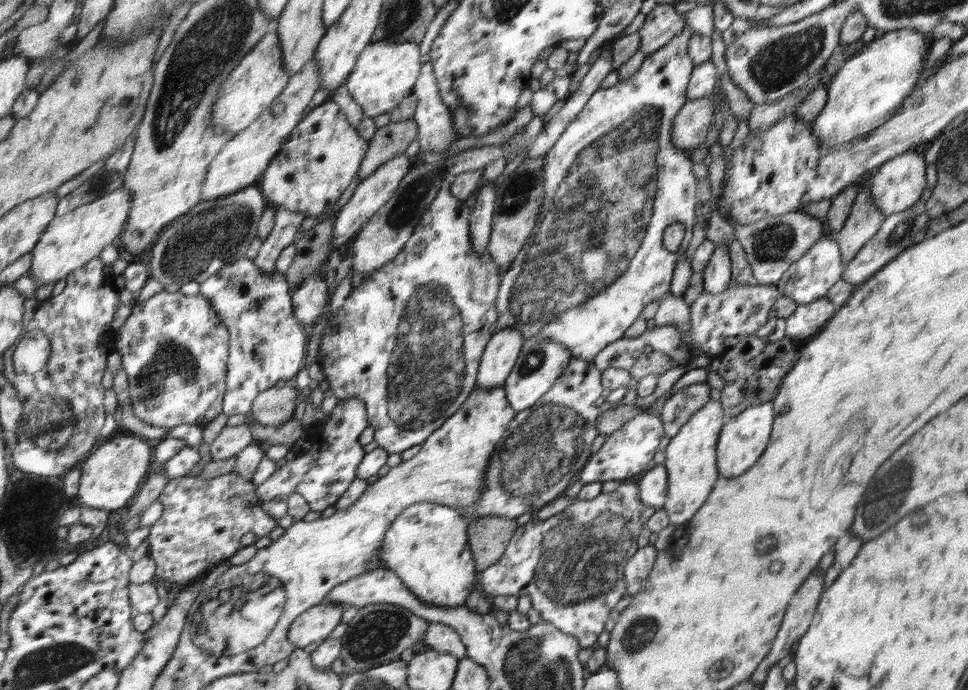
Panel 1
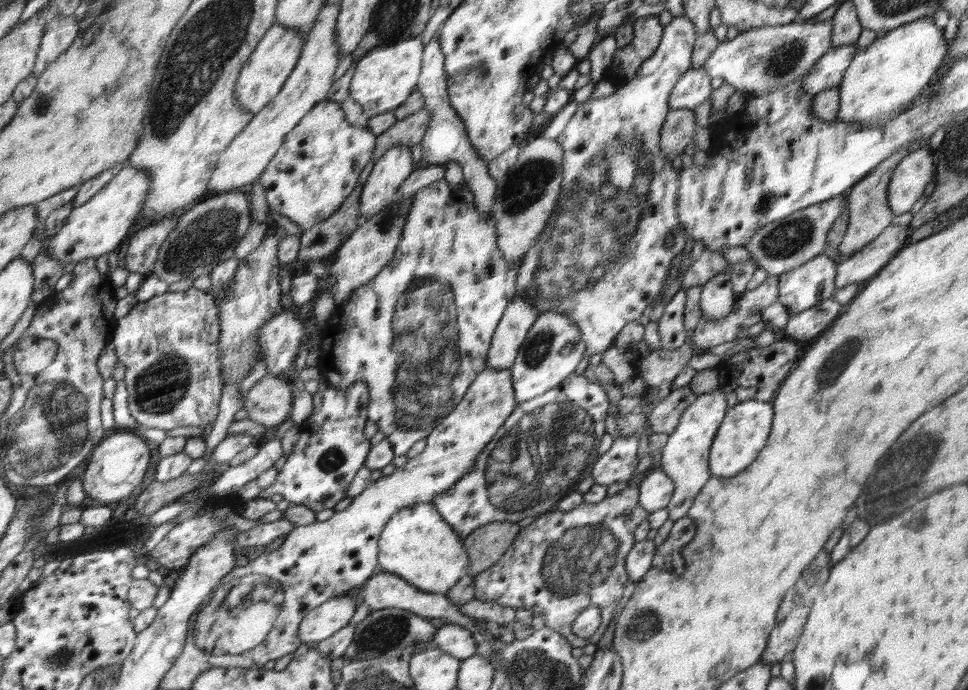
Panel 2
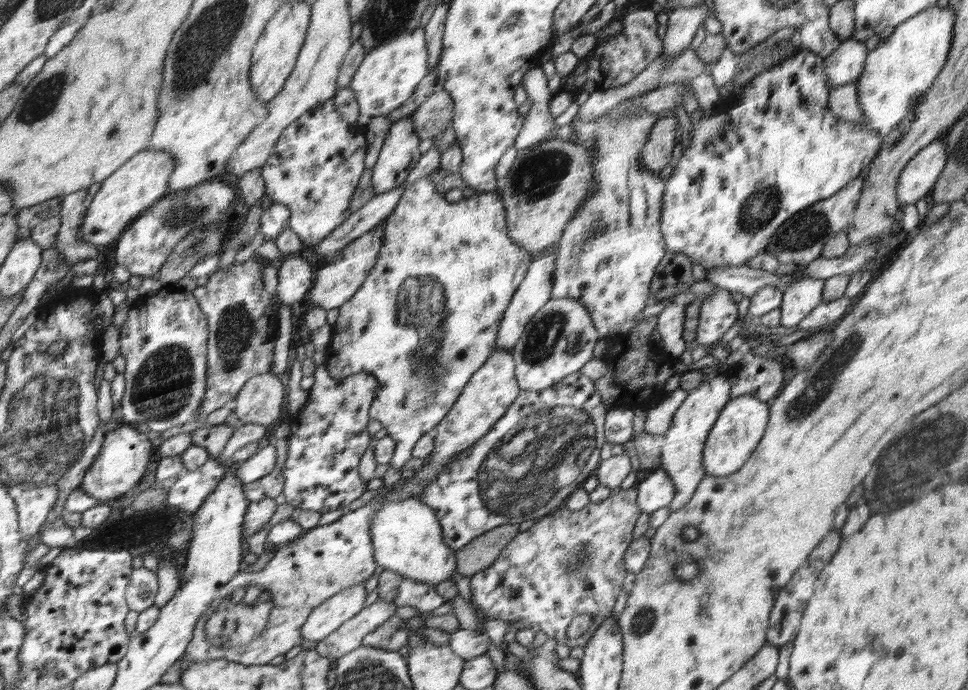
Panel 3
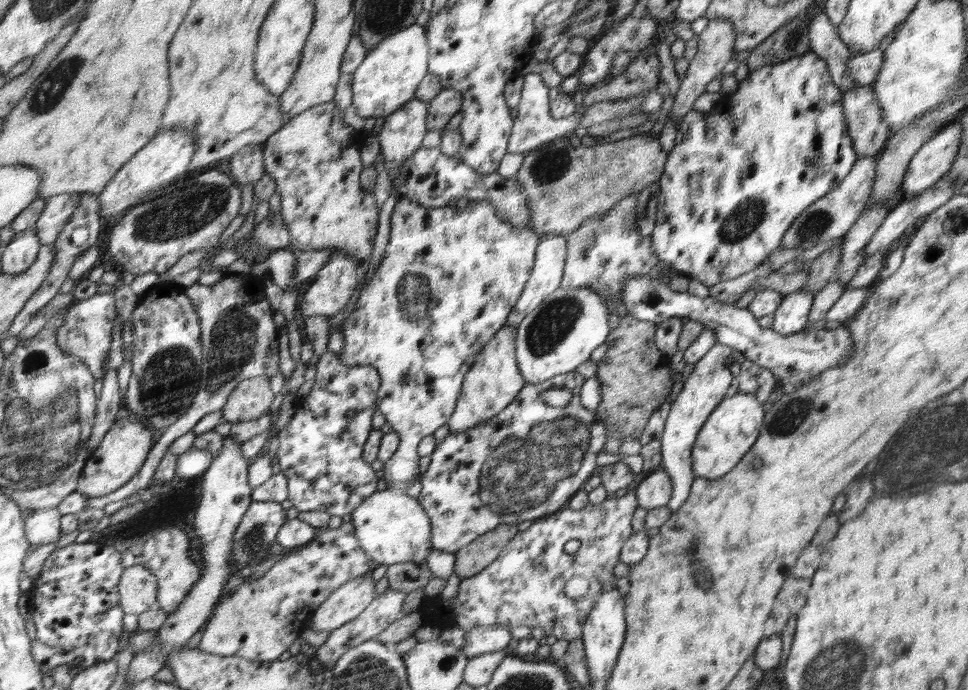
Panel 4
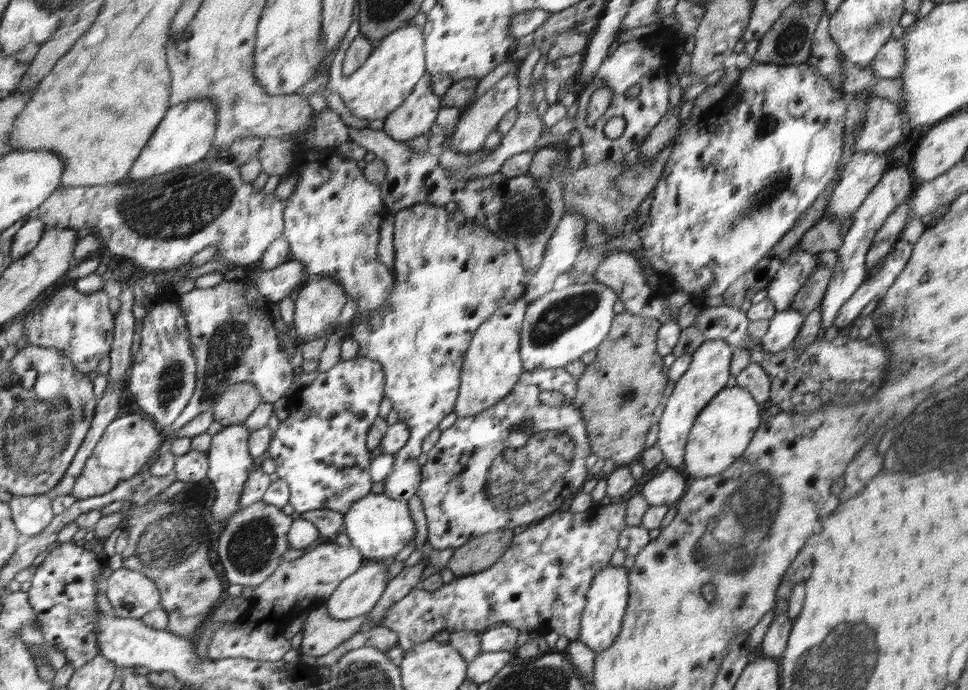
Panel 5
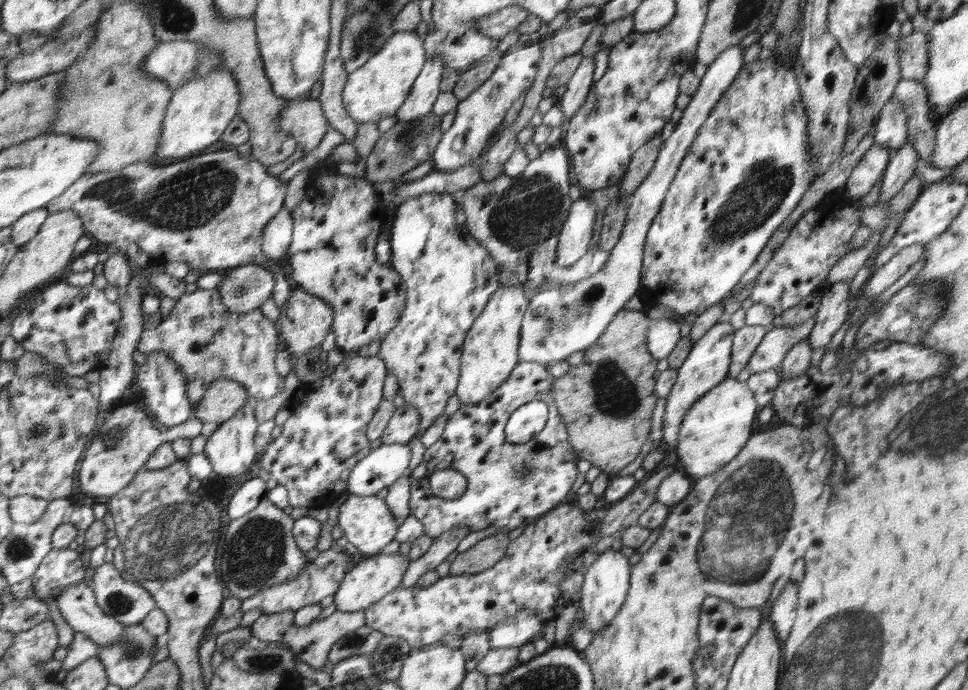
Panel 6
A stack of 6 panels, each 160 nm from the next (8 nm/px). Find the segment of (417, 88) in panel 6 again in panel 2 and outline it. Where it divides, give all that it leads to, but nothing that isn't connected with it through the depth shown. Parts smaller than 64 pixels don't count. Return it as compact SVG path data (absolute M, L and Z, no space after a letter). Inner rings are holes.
M393 146L375 162L364 189L360 193L359 218L368 218L379 211L414 172L411 147Z

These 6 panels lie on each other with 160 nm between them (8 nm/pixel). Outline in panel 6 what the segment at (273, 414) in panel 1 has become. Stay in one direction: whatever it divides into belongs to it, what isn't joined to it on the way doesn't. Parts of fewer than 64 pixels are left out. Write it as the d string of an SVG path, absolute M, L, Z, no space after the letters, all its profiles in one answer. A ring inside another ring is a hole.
M224 377L216 378L204 393L203 400L195 406L194 416L204 423L216 422L220 425L243 409L246 401L250 402L250 398L243 383Z

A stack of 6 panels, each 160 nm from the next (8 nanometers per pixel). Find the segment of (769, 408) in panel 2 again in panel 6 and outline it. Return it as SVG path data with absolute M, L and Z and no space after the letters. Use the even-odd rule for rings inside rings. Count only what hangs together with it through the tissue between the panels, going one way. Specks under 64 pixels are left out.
M728 376L728 382L722 381L712 394L705 394L692 410L688 409L679 430L677 456L688 475L706 477L727 465L742 447L750 440L752 424L756 418L756 402L745 384Z

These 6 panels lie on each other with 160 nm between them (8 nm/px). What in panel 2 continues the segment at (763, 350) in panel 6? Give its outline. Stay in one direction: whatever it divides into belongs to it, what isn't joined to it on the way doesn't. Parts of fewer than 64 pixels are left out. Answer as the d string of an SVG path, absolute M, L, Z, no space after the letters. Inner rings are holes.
M825 254L816 256L807 264L799 266L791 272L781 274L779 277L779 301L788 311L790 317L811 309L819 302L826 301L835 292L836 262L830 260Z

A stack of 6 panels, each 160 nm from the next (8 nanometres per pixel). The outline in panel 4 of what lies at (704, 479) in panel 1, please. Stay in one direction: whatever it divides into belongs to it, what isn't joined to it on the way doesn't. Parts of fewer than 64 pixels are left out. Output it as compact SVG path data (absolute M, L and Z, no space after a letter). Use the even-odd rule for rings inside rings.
M716 344L698 362L684 371L683 388L671 404L662 436L659 439L661 442L661 469L670 475L673 482L673 493L667 504L672 512L684 504L690 494L692 483L697 477L693 473L691 452L698 432L712 410L726 397L728 386L733 384L732 374L724 366L724 360L732 354L732 349L730 346Z

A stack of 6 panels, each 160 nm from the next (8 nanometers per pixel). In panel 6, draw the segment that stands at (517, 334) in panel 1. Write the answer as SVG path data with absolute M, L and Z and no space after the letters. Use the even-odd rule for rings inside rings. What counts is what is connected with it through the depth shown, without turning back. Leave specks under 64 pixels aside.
M591 198L576 200L559 237L556 265L570 266L587 253L596 220L596 209Z

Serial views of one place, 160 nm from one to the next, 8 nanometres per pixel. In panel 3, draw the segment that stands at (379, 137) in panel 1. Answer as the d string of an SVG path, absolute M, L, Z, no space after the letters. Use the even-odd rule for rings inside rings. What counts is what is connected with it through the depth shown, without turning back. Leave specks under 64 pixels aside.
M436 91L410 116L419 139L432 139L448 129L453 120L454 104L448 92Z

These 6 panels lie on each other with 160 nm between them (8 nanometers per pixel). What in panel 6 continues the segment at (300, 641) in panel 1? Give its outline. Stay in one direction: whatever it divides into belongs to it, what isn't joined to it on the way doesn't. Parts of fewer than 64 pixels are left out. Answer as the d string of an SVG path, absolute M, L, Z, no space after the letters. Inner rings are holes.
M380 553L371 557L359 557L357 563L354 564L353 570L346 574L338 592L333 595L336 611L358 612L370 609L393 590L400 588L400 583L403 582L404 574L407 573L410 562L408 555L403 556L400 553Z

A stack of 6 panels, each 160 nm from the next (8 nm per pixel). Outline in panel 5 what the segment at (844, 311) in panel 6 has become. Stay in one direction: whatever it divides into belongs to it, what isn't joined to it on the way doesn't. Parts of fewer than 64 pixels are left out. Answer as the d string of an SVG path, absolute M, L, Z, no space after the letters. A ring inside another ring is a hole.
M898 164L898 166L890 166L883 174L883 178L878 185L870 192L868 198L862 202L858 210L854 211L854 222L848 233L843 236L842 246L838 249L838 258L835 262L832 276L829 280L825 297L821 302L821 310L823 311L822 327L823 332L833 326L834 319L841 311L842 305L857 291L857 288L865 281L866 277L866 259L868 249L870 248L872 237L878 232L881 224L888 218L888 215L896 208L898 204L902 204L906 198L910 197L914 191L912 185L912 172L910 164Z

